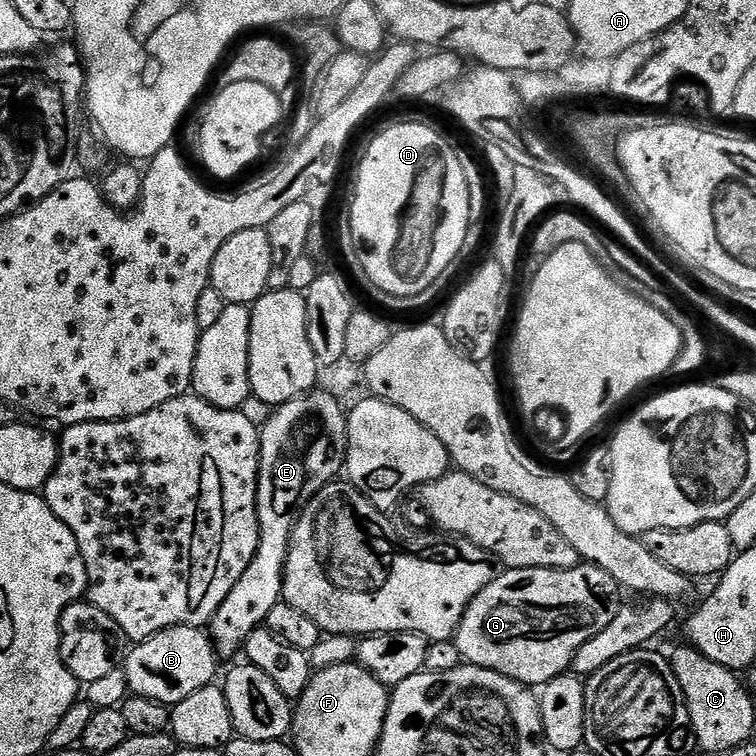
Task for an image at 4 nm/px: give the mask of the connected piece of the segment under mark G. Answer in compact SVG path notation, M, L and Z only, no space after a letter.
M587 562L570 570L545 568L509 568L477 594L464 611L454 637L461 661L479 668L489 668L525 686L543 686L571 669L572 659L594 634L602 634L614 614L622 607L622 589L606 570Z

